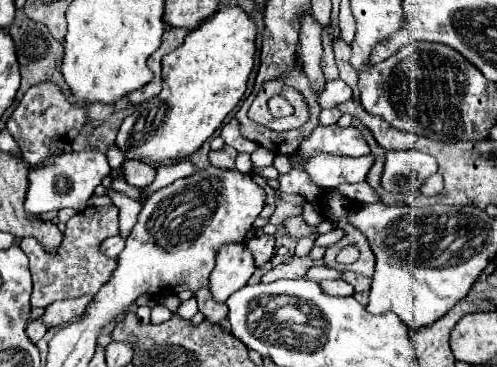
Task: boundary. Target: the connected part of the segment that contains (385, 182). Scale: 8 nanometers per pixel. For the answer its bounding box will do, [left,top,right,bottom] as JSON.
[382,150,438,194]

